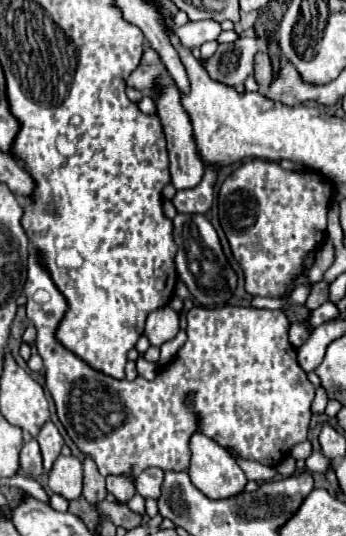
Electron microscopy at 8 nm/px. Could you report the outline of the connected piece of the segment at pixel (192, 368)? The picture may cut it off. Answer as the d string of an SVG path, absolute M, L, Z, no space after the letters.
M35 248L29 252L25 296L27 318L37 328L37 352L45 364L45 384L55 400L57 416L71 440L85 456L91 456L95 460L103 476L129 474L135 480L139 472L151 466L187 472L191 460L189 440L195 432L209 436L225 450L233 450L239 458L255 460L265 466L277 466L285 458L285 450L289 454L295 444L307 440L315 386L297 364L297 352L287 336L289 320L281 310L193 306L187 312L187 342L173 356L173 362L163 366L157 372L155 380L137 376L133 382L129 382L115 380L113 376L93 370L87 362L83 362L77 354L67 350L57 340L55 332L67 312L67 300L57 290L47 268L41 262L41 252Z

